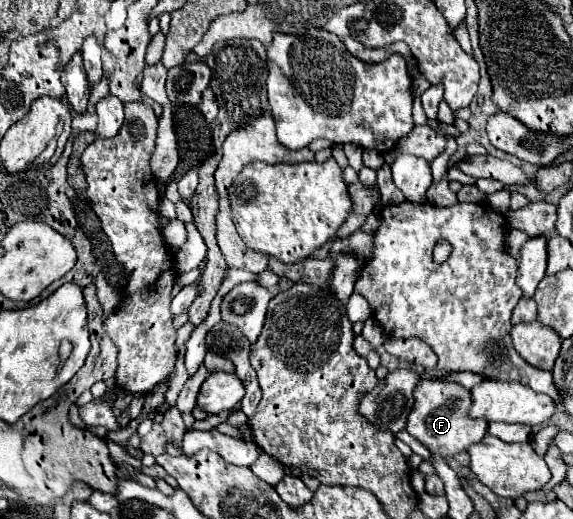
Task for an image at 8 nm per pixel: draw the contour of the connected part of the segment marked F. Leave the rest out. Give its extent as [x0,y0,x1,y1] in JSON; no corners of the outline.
[406,374,488,458]

